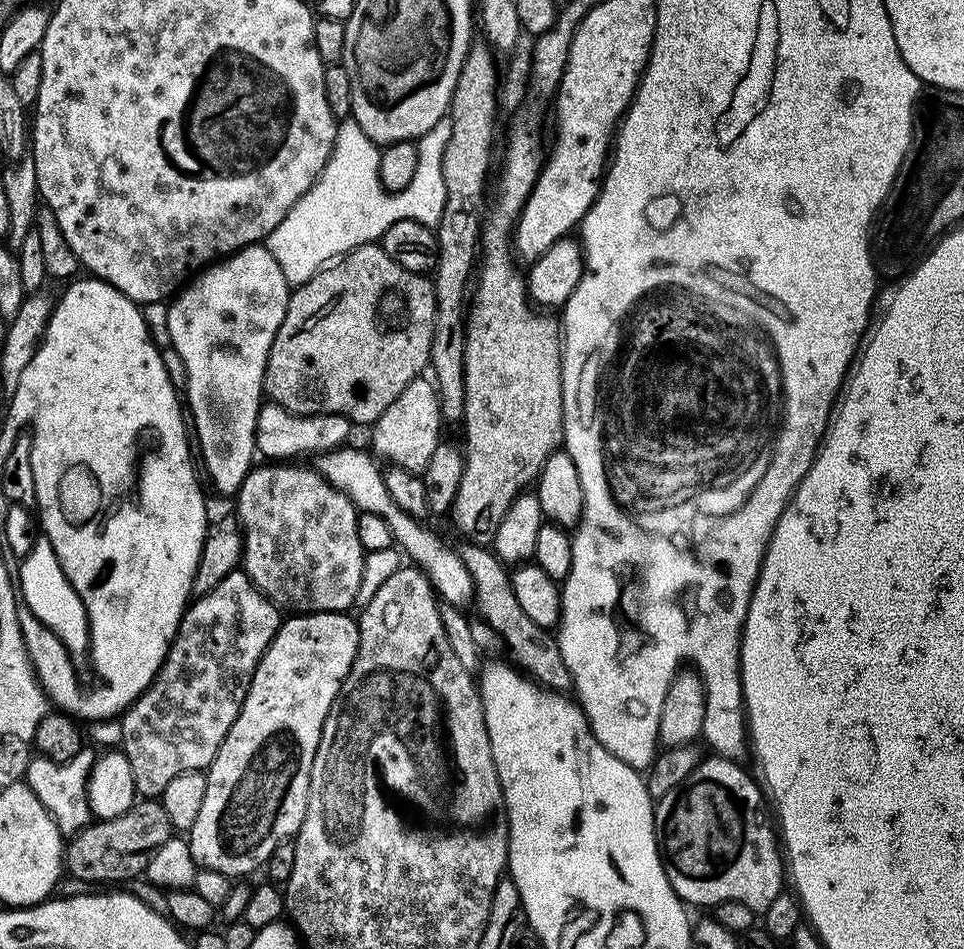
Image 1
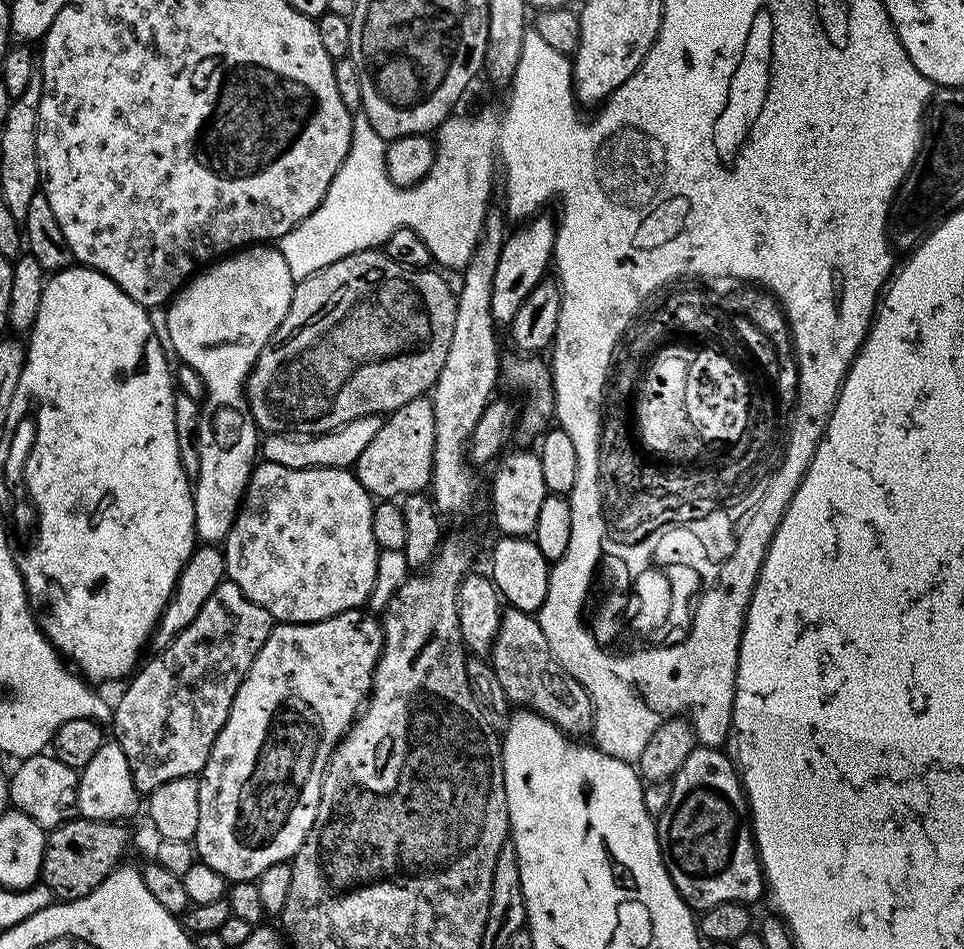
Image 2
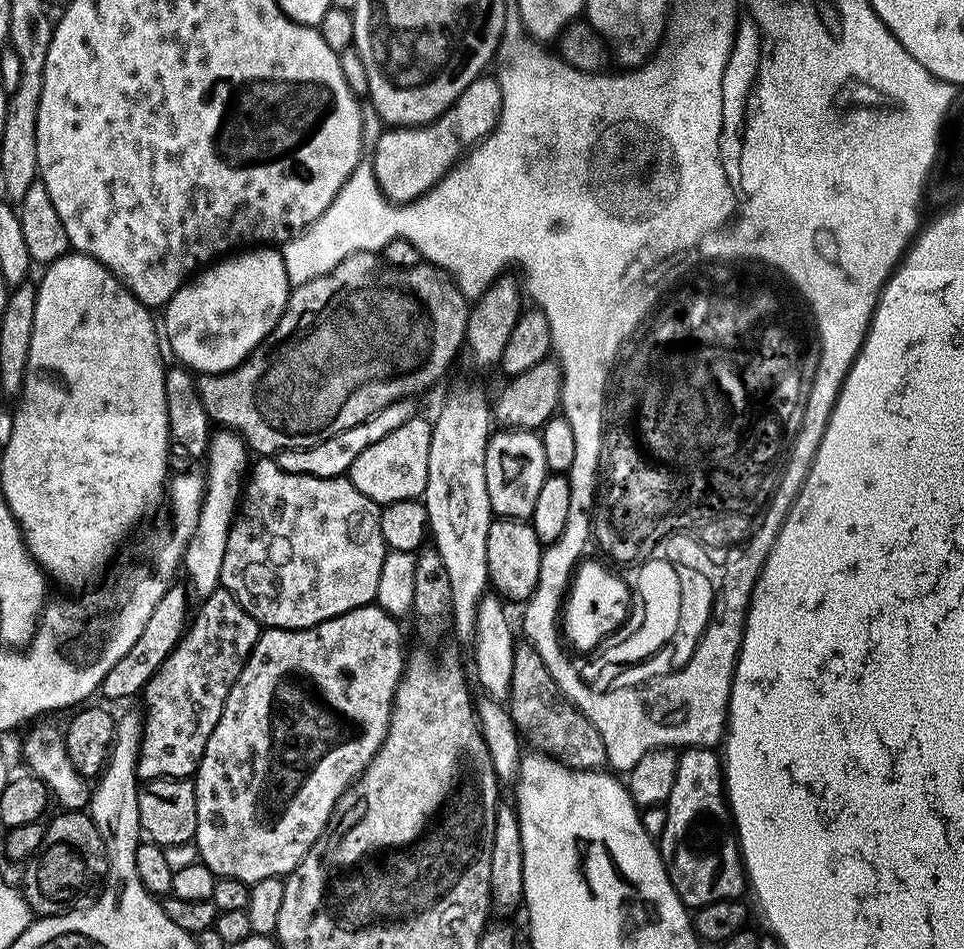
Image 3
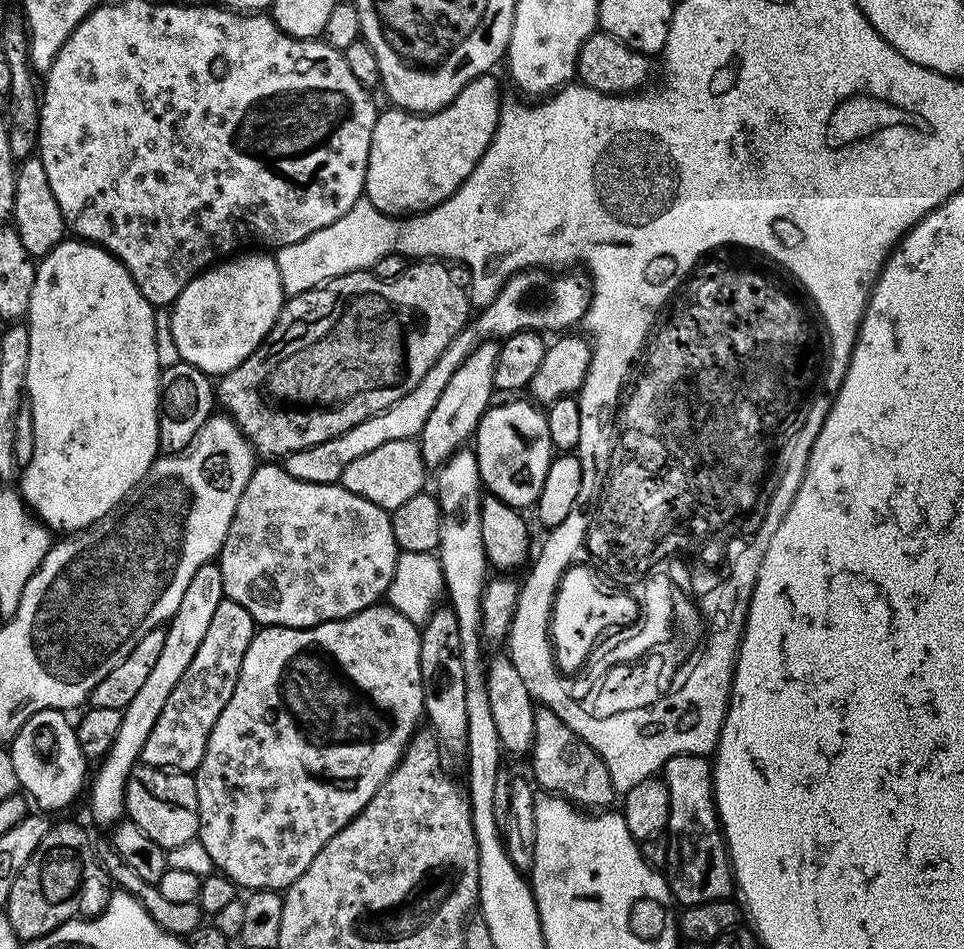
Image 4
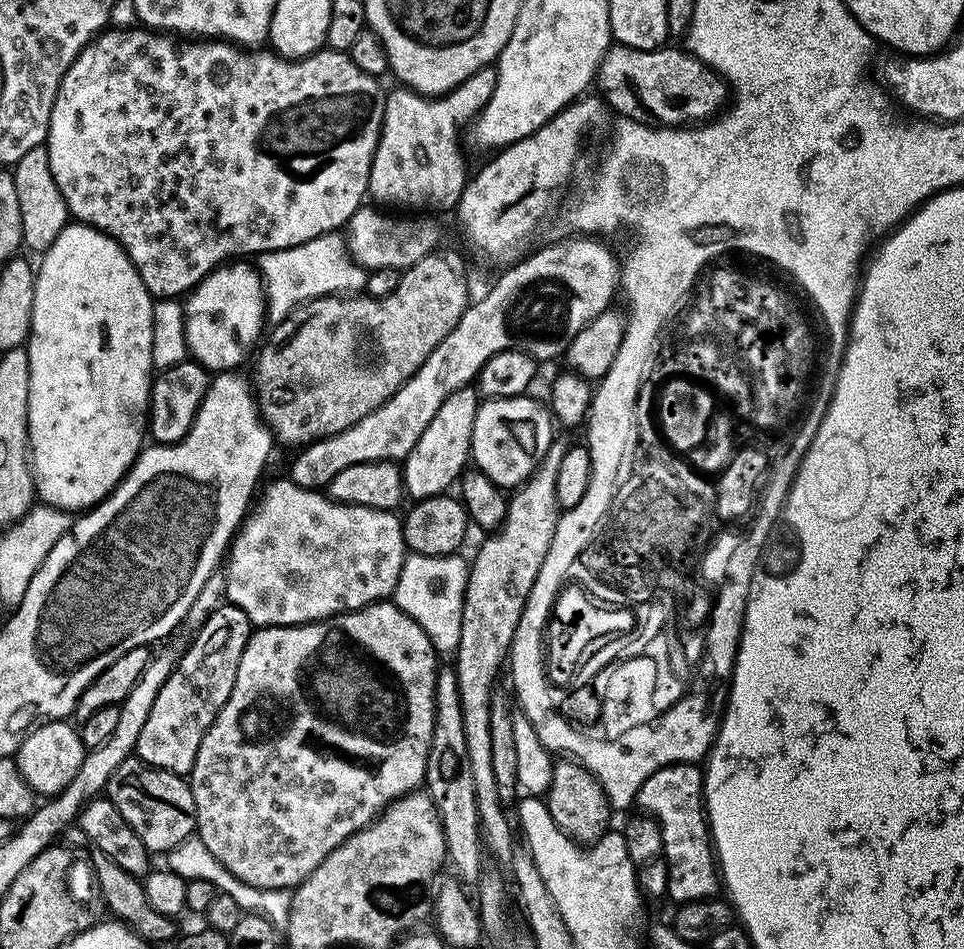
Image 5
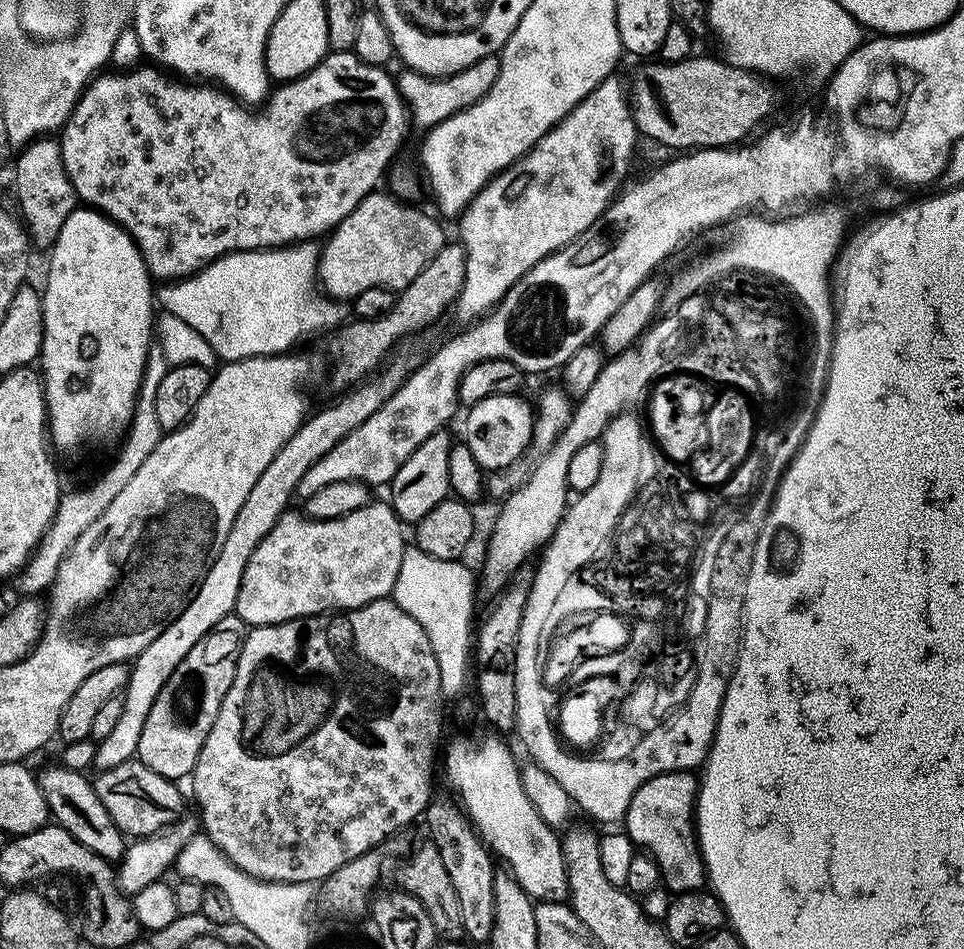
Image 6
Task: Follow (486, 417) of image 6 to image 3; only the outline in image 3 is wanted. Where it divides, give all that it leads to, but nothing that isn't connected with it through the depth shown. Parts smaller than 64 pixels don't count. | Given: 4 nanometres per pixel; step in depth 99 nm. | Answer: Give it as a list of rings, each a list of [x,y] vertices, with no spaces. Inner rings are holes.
[[[500,430],[488,441],[486,458],[486,494],[490,494],[490,506],[497,517],[510,520],[528,520],[534,514],[534,505],[538,503],[538,494],[542,490],[542,482],[550,475],[546,454],[542,450],[539,435],[532,430]]]

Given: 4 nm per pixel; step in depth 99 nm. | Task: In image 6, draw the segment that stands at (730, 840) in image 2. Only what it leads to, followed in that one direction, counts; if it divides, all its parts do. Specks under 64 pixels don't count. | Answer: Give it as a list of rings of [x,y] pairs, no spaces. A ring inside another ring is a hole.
[[[691,771],[667,772],[650,778],[638,786],[638,794],[630,798],[630,806],[622,821],[622,828],[633,845],[642,847],[655,860],[663,887],[669,893],[698,892],[705,887],[706,869],[696,835],[694,809],[698,799],[698,780]]]

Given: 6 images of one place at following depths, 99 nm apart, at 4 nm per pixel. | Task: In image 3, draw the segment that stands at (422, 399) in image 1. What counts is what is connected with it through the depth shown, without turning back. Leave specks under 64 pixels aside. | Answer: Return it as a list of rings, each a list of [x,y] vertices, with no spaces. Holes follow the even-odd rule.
[[[423,414],[412,416],[398,430],[390,430],[386,438],[374,442],[374,446],[366,446],[346,473],[347,479],[366,498],[370,498],[381,506],[399,500],[421,499],[426,490],[426,466],[430,466],[430,438],[433,421]]]

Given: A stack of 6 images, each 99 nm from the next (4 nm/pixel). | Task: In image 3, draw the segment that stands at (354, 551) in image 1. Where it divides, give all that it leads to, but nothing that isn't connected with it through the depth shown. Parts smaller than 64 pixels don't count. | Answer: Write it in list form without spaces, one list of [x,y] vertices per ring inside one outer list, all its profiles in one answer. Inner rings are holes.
[[[260,458],[257,461],[257,464],[255,461],[251,465],[247,473],[236,516],[232,520],[230,534],[226,538],[226,558],[222,558],[222,574],[220,575],[223,591],[231,592],[232,597],[264,628],[313,628],[330,618],[338,618],[350,610],[373,603],[378,594],[378,577],[382,575],[382,562],[389,552],[382,538],[381,505],[366,498],[366,494],[359,492],[352,485],[352,481],[344,476],[322,478],[290,474],[277,466],[275,459]]]

